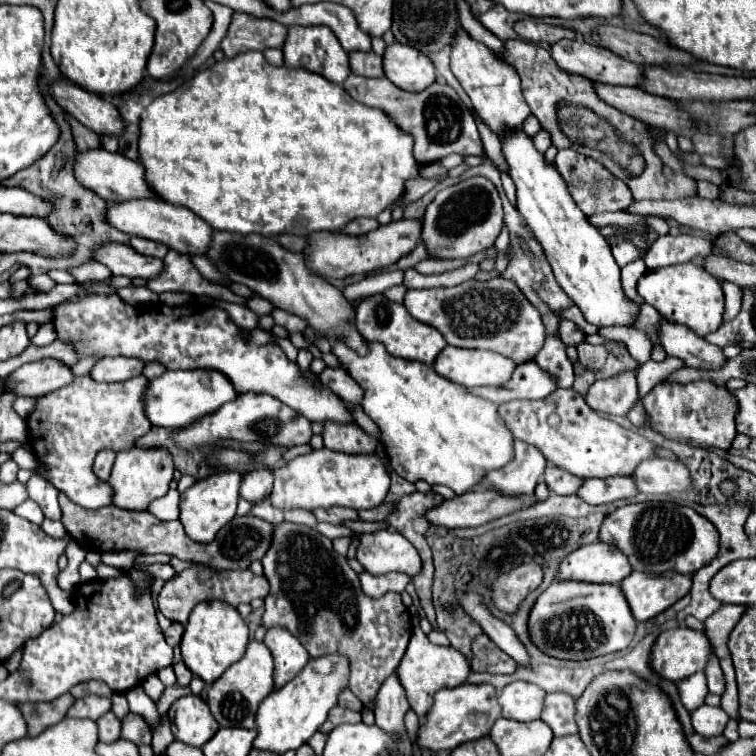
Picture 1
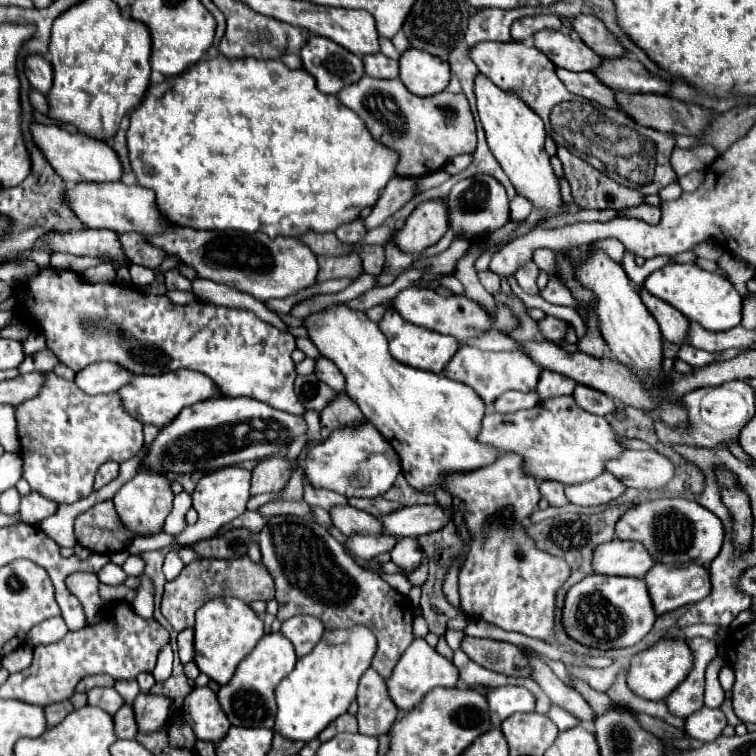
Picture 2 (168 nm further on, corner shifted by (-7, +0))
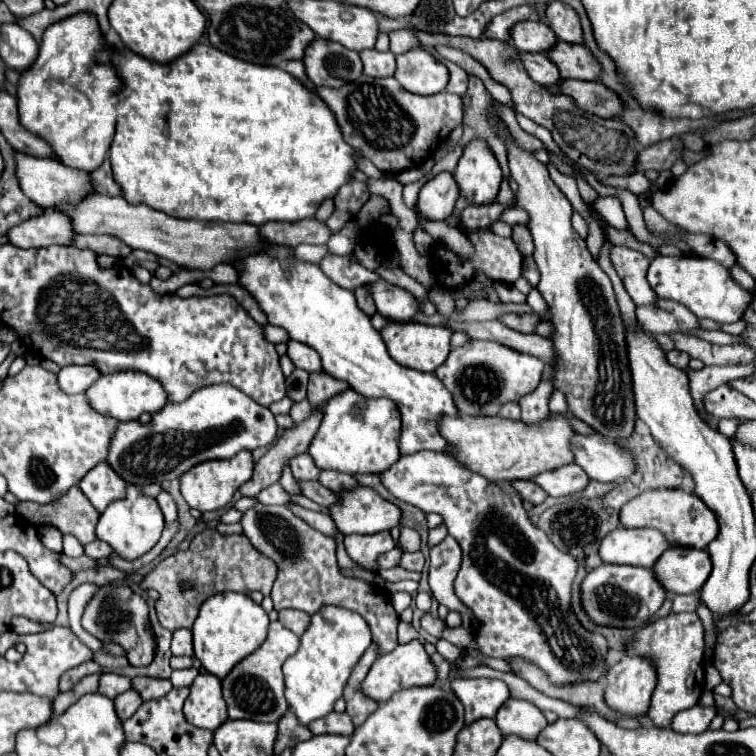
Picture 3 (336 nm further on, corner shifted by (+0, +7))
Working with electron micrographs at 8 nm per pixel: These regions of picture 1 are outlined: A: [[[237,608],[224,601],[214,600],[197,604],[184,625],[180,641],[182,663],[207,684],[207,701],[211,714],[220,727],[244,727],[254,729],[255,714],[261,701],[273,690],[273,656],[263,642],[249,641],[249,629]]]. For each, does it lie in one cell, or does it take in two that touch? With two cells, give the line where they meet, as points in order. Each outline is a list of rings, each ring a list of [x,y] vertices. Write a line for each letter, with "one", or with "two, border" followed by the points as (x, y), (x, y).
A: two, border (249, 641), (242, 655), (207, 685)

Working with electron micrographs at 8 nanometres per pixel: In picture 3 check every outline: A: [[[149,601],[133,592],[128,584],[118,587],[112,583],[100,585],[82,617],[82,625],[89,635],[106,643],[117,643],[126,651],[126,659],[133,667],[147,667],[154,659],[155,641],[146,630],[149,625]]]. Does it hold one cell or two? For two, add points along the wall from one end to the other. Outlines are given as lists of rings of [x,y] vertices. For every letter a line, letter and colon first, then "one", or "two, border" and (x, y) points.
A: one

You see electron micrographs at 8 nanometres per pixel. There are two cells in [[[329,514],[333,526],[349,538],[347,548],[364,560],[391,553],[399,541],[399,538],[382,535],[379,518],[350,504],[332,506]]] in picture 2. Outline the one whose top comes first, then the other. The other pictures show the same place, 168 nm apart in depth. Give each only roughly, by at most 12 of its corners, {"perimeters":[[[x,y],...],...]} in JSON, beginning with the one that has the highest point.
{"perimeters":[[[350,504],[332,506],[331,522],[348,538],[382,535],[379,518]],[[352,535],[347,548],[364,560],[391,553],[399,538]]]}

